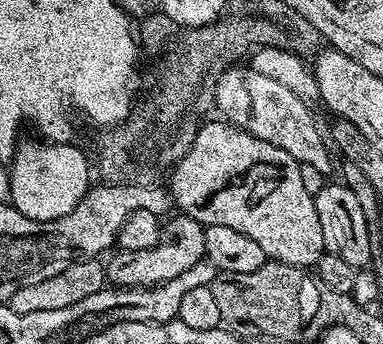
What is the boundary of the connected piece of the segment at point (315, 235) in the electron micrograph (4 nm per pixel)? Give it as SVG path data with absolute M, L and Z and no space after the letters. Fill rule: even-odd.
M254 166L212 196L208 205L210 209L206 210L206 218L210 218L210 226L224 224L224 228L244 232L244 236L256 240L256 244L264 248L267 259L289 266L314 268L326 253L314 195L304 188L300 174L286 174L282 167ZM286 186L290 186L290 190L286 190Z

